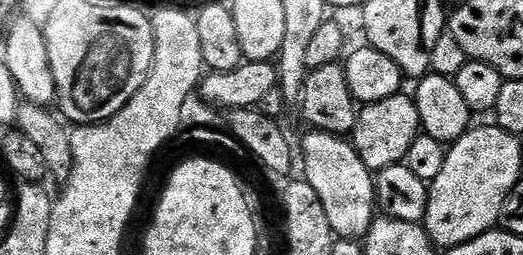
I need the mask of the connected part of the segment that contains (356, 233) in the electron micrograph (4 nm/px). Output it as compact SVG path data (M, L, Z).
M312 129L303 138L302 177L321 196L325 216L329 216L336 239L366 239L377 217L377 182L373 171L361 160L346 137Z

